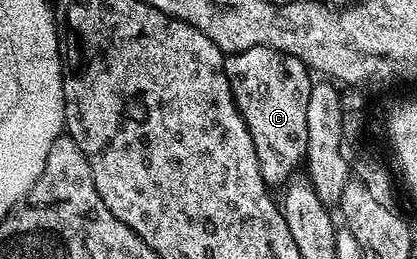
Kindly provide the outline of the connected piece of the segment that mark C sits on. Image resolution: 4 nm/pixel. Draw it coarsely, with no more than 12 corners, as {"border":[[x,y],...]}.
{"border":[[257,45],[226,74],[267,186],[306,159],[311,70]]}

